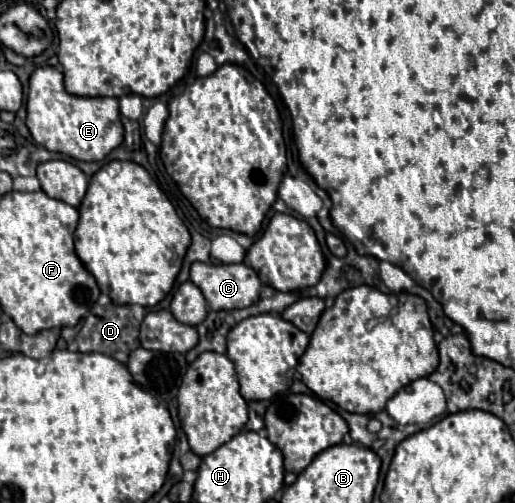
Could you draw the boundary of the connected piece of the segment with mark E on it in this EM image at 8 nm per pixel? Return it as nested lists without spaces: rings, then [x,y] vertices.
[[[38,67],[30,77],[26,125],[34,141],[48,151],[64,153],[80,161],[102,161],[122,143],[124,129],[116,97],[78,97],[64,89],[62,71],[56,67]]]

